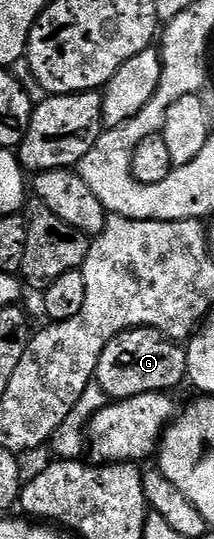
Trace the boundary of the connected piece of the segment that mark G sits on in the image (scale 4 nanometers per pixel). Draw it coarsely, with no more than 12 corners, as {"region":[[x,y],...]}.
{"region":[[149,326],[106,344],[95,385],[109,399],[175,391],[188,352]]}

